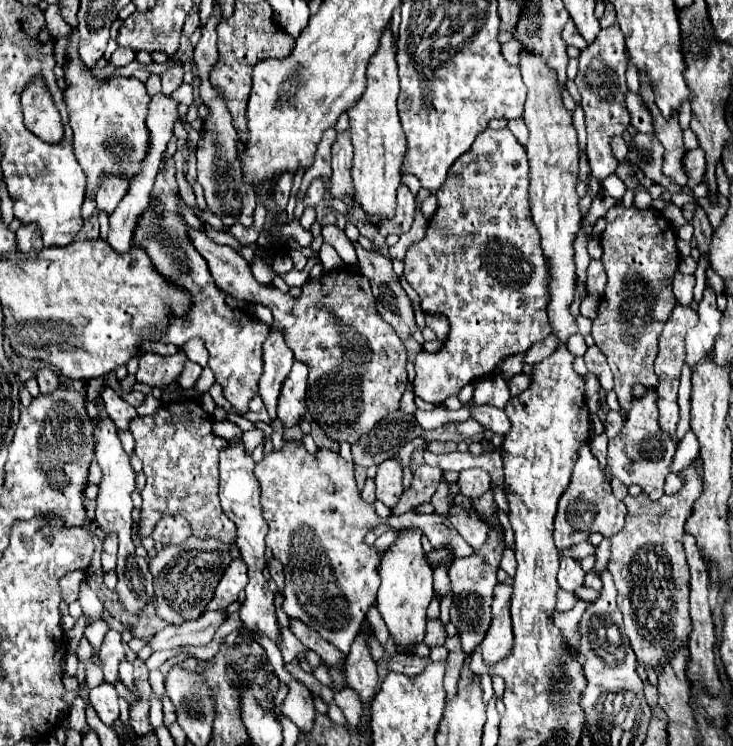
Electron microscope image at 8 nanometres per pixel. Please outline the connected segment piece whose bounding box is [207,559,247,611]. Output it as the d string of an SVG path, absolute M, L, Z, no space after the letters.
M241 559L231 561L231 565L225 569L223 579L219 581L213 599L207 603L207 611L221 611L223 607L229 607L237 601L239 593L247 585L247 567Z

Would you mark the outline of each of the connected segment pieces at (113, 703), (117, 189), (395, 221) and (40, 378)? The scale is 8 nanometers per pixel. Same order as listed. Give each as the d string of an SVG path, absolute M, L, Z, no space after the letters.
M101 683L99 687L91 689L91 703L99 715L99 719L113 727L113 723L119 719L119 697L115 687L109 687L109 683Z
M113 173L105 175L105 177L103 177L103 183L101 183L101 187L99 187L97 195L95 195L97 209L111 215L111 211L113 211L113 209L119 205L119 201L123 199L127 187L129 187L127 177L123 177L123 175L113 175Z
M401 183L399 191L397 191L397 209L395 209L395 217L391 219L383 219L377 225L377 231L387 237L391 233L405 233L409 231L411 223L413 223L413 215L415 215L415 195L409 191L409 187L405 183Z
M49 367L39 369L35 377L37 377L37 383L39 383L41 393L49 393L49 391L55 391L55 389L59 387L59 377L57 377L57 373L55 373L53 369L49 369Z

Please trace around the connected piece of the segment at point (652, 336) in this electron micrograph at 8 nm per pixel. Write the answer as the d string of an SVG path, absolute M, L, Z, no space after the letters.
M615 205L605 215L607 227L601 235L603 265L607 271L607 289L593 321L595 345L607 355L615 375L615 393L621 409L627 413L633 401L633 385L641 383L649 389L657 387L653 361L657 357L657 339L677 305L671 291L673 277L679 265L677 231L655 209L625 209Z

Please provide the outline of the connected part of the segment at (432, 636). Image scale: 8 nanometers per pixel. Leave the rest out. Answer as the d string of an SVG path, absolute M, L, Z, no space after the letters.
M429 621L429 631L425 633L425 643L429 647L435 647L435 645L443 645L447 639L447 633L445 633L445 627L441 625L441 621Z

